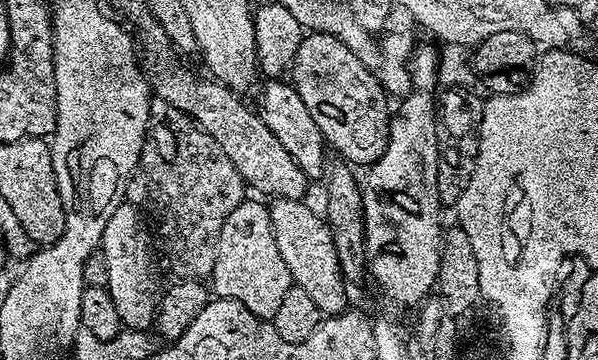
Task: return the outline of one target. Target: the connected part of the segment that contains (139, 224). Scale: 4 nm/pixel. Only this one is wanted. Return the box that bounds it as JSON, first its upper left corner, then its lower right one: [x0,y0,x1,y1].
[100,204,163,331]

